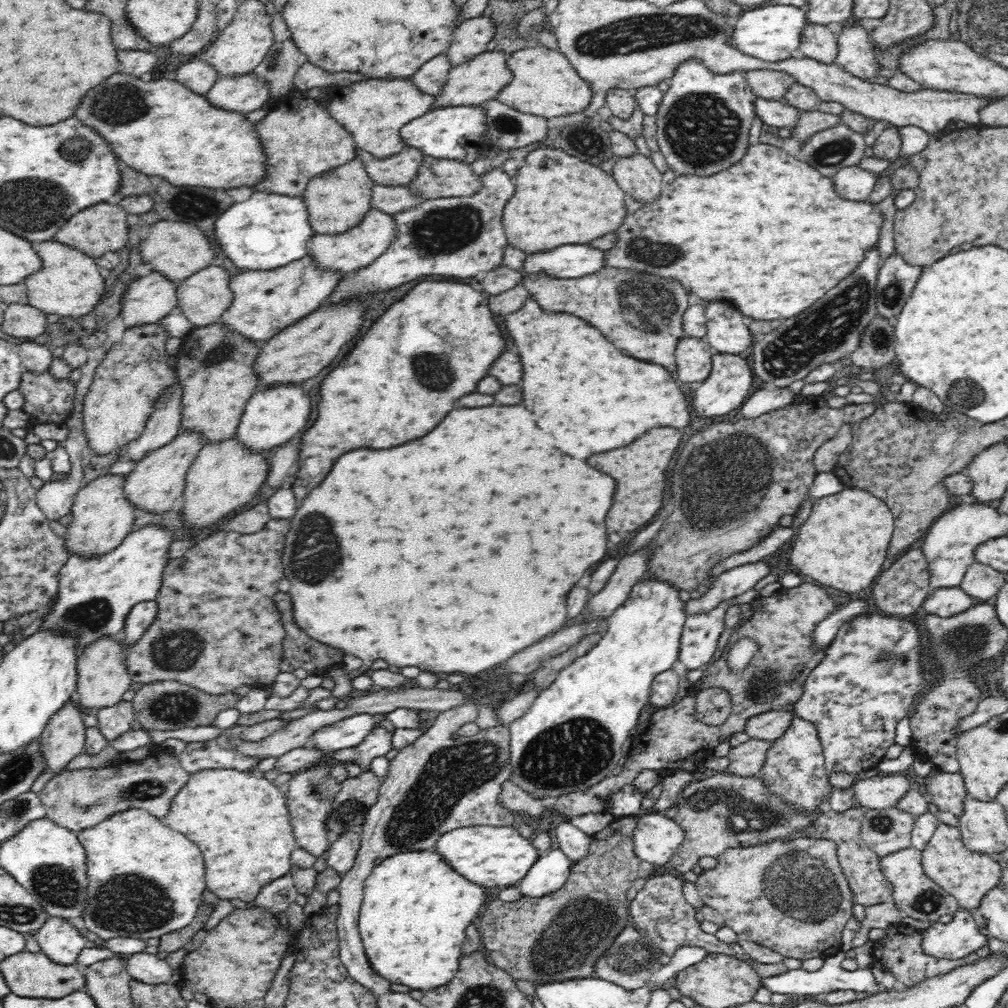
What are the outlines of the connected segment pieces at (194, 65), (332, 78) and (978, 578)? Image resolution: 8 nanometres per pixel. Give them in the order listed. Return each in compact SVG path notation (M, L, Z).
M199 58L179 66L174 73L176 81L200 95L205 95L219 78L218 71Z
M306 61L302 66L290 77L293 84L299 90L308 90L310 88L321 87L348 87L353 83L369 78L362 73L353 72L326 72L323 68Z
M976 561L968 566L959 587L972 599L987 600L996 597L1004 583L1003 572Z

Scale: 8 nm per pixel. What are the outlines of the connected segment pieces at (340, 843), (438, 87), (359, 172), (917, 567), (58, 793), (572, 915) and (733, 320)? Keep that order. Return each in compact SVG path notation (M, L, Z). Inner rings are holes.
M345 832L330 843L326 852L328 866L342 877L353 867L360 845L361 833Z
M446 55L432 57L410 79L422 92L437 97L443 91L448 73L453 66Z
M357 155L352 160L346 162L346 164L332 168L332 170L323 172L323 174L316 175L310 179L303 197L309 210L309 219L315 234L330 233L337 235L354 228L363 219L363 216L373 209L371 192L374 185L378 184L370 178L362 159Z
M907 549L894 562L886 565L877 576L876 584L872 586L873 597L870 602L874 603L883 614L915 618L920 614L922 604L934 590L930 586L929 578L928 563L926 563L926 557L924 557L922 549Z
M162 754L162 772L152 766L148 766L148 768L142 766L140 770L122 766L116 772L112 772L108 767L64 771L49 780L39 795L50 820L64 828L78 831L82 828L96 826L102 820L106 820L108 816L128 808L144 809L158 818L166 816L172 798L188 782L190 775L184 770L179 759L174 758L174 755ZM160 776L162 776L162 792L134 792L132 790L132 784L138 778L150 782Z
M641 815L622 816L610 822L604 830L591 835L588 854L572 863L570 874L564 886L546 896L522 896L512 902L494 898L477 918L477 929L483 938L482 948L496 967L508 972L514 980L525 980L538 985L571 979L589 978L594 976L595 964L614 943L616 936L631 924L626 891L632 888L636 878L646 879L654 870L654 865L644 864L634 854L632 844L633 832ZM506 928L530 928L536 932L506 932Z
M724 302L706 304L707 333L704 338L715 352L742 354L755 337L744 325L740 310Z

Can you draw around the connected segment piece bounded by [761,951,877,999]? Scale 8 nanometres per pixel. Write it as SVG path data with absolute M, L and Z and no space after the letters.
M842 951L836 956L830 956L830 958L826 959L822 968L816 970L816 972L806 972L806 970L800 968L799 970L786 970L775 976L762 977L761 987L770 990L772 993L788 995L790 999L802 995L830 994L830 992L837 992L838 990L854 990L855 992L876 994L877 983L871 970L857 969L854 972L848 972L848 970L844 970L841 967L841 963L845 958L846 953Z

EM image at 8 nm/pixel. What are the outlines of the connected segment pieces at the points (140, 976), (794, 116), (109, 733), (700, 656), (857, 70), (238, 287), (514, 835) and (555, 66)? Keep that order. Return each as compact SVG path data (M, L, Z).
M136 953L127 959L126 969L133 980L144 984L172 983L174 969L162 954Z
M757 97L754 104L756 115L762 119L764 124L777 129L788 128L790 130L798 126L802 110L785 100L772 101Z
M124 699L112 706L98 709L96 716L99 720L97 727L109 742L119 738L120 735L132 730L135 726L132 703Z
M752 588L734 599L722 602L722 606L714 612L687 616L677 659L688 671L706 668L724 630L724 618L728 608L743 603L752 604L759 597L759 591Z
M860 25L843 28L842 34L838 36L837 40L840 52L838 52L836 64L840 65L840 67L855 77L874 82L880 74L881 65L879 60L875 58L872 40L870 40L868 33L866 33L866 29Z
M309 255L280 268L239 273L230 279L233 301L221 316L221 323L250 340L268 340L283 328L320 308L343 278L344 273L320 268Z
M469 826L444 832L433 850L464 879L487 889L518 885L538 860L532 840L523 838L513 827Z
M538 46L512 53L507 60L513 79L497 99L510 108L546 119L582 113L592 102L591 84L581 78L572 63L559 51Z

